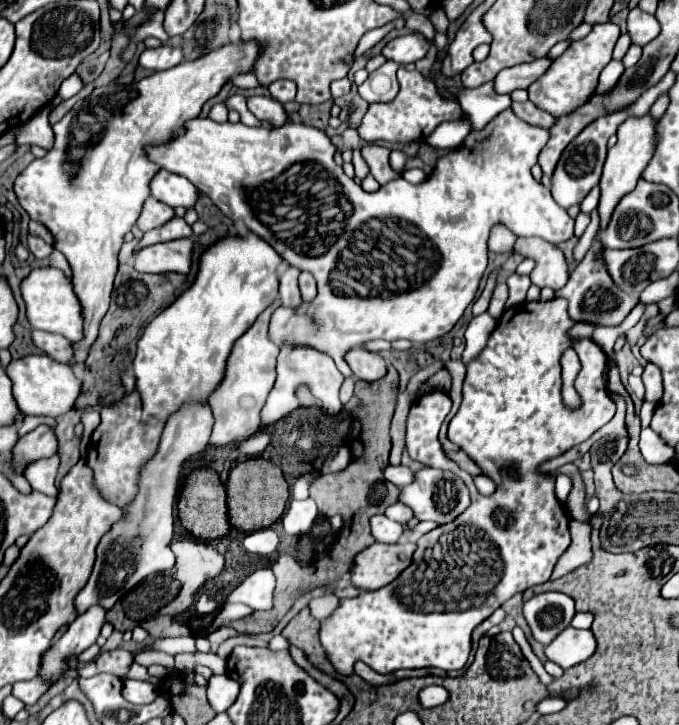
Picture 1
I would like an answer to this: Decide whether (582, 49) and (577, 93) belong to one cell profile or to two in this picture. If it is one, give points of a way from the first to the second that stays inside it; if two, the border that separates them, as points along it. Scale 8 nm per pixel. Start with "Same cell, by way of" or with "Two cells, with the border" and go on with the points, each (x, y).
Same cell, by way of (575, 91)

